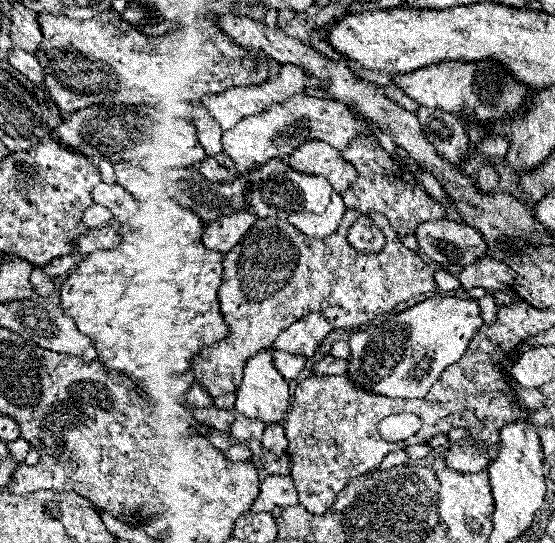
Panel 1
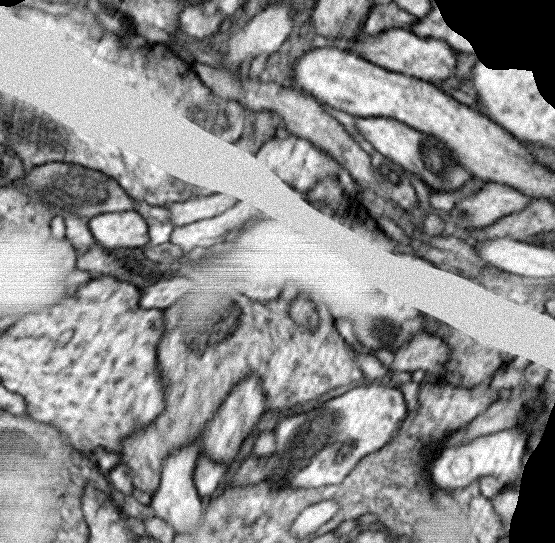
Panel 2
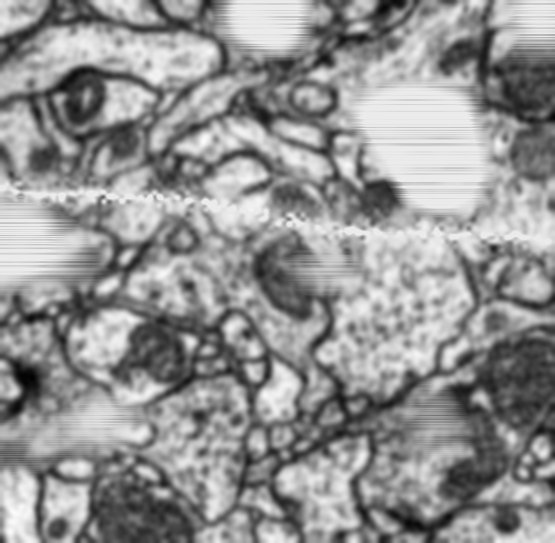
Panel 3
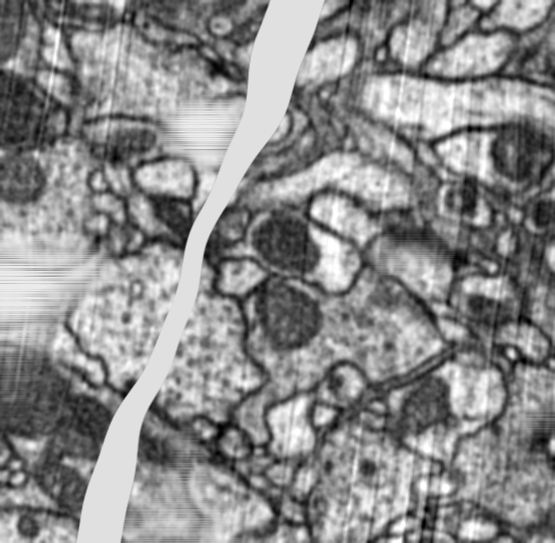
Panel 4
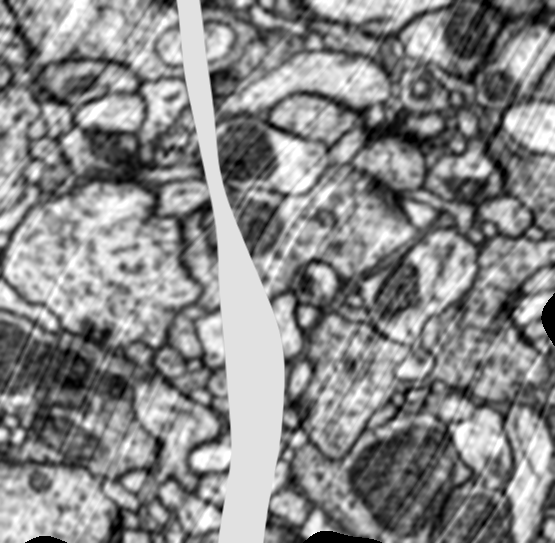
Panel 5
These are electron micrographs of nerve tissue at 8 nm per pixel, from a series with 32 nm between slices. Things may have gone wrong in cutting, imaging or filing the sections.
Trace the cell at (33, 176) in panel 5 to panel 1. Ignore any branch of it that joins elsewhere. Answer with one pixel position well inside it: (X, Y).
(98, 217)

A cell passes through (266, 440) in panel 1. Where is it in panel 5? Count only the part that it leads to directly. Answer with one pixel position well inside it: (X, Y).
(303, 372)

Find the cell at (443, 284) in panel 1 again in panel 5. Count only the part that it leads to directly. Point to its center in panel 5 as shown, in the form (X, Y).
(421, 216)

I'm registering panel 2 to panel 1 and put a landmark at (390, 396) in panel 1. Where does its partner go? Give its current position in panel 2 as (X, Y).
(305, 490)

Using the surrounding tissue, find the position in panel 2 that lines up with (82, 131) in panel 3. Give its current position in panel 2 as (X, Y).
(434, 185)

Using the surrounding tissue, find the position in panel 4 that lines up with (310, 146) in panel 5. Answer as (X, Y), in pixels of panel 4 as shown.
(345, 243)

